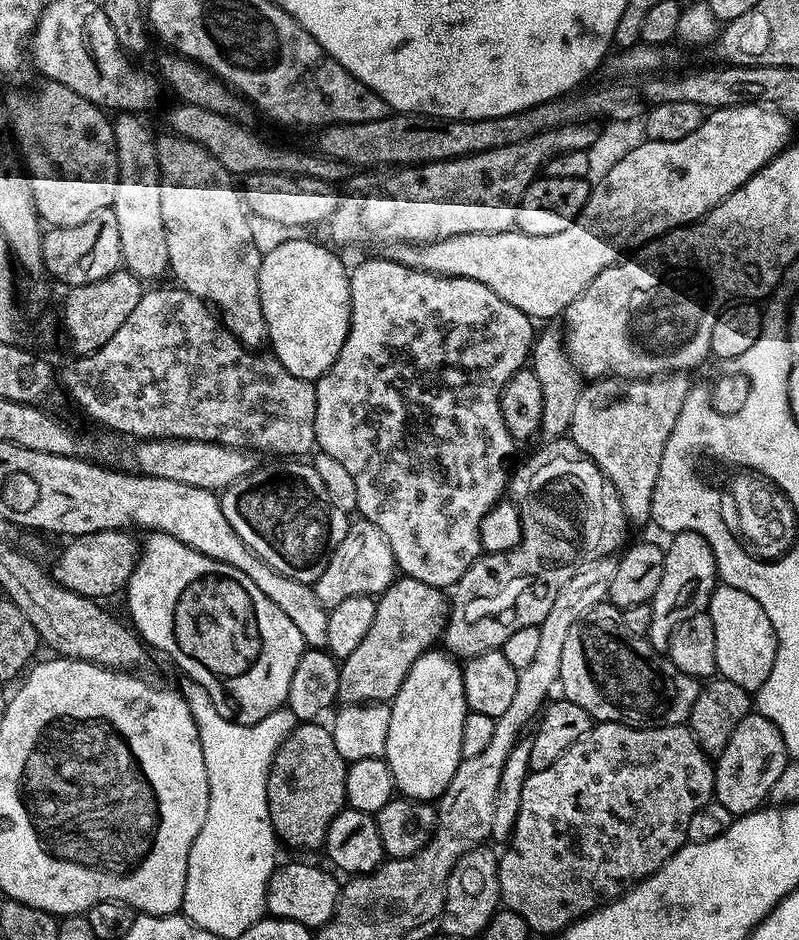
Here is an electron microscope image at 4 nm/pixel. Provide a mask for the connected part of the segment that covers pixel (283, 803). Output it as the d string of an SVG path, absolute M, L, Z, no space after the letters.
M300 722L280 743L266 782L270 822L281 845L317 848L323 845L330 822L346 806L346 774L349 761L338 754L334 738L320 722Z

